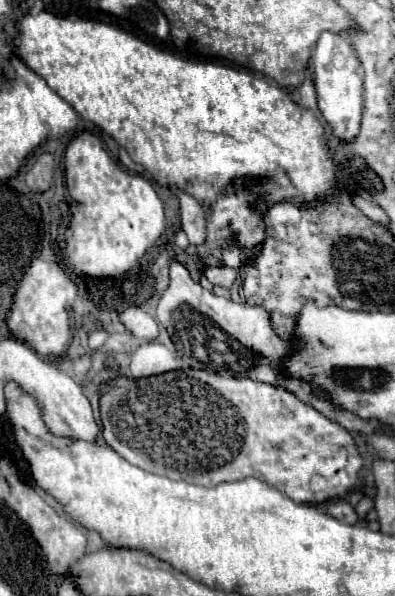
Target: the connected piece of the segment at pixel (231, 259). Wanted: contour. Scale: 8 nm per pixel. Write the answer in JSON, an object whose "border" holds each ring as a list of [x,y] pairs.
{"border":[[[236,243],[222,247],[222,261],[226,267],[234,267],[240,269],[242,267],[242,259],[240,259],[240,247]]]}

